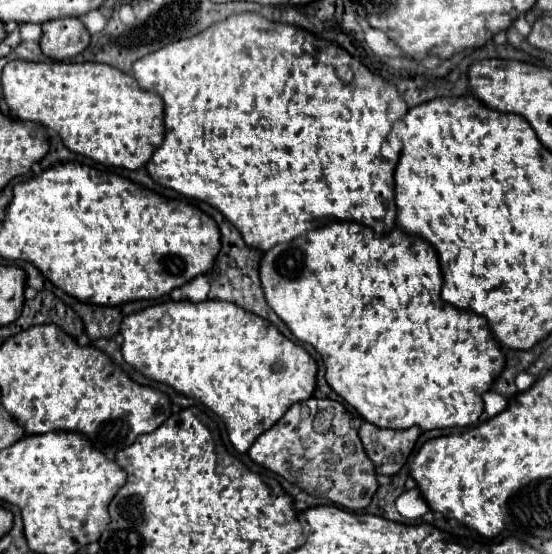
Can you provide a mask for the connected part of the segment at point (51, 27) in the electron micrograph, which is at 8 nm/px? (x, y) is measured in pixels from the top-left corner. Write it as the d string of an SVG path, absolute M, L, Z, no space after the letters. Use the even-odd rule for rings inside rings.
M57 18L43 24L39 46L51 60L69 60L89 46L89 38L79 18Z

